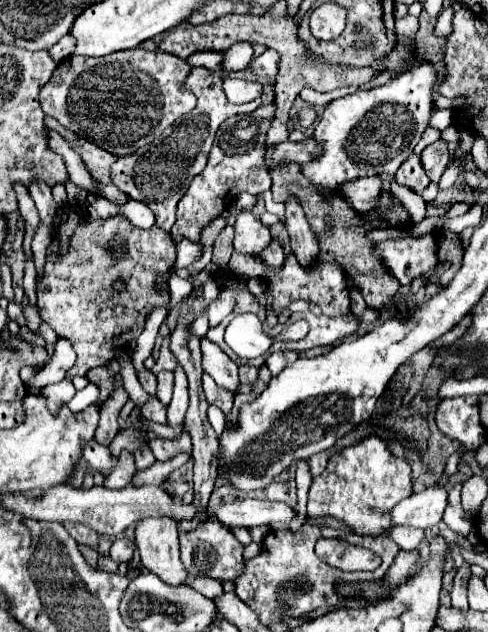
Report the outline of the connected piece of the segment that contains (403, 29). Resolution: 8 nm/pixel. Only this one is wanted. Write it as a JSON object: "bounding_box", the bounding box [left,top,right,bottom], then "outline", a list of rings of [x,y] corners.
{"bounding_box":[396,16,418,38],"outline":[[[414,16],[396,18],[396,34],[400,38],[414,38],[416,32],[418,32],[418,18]]]}

